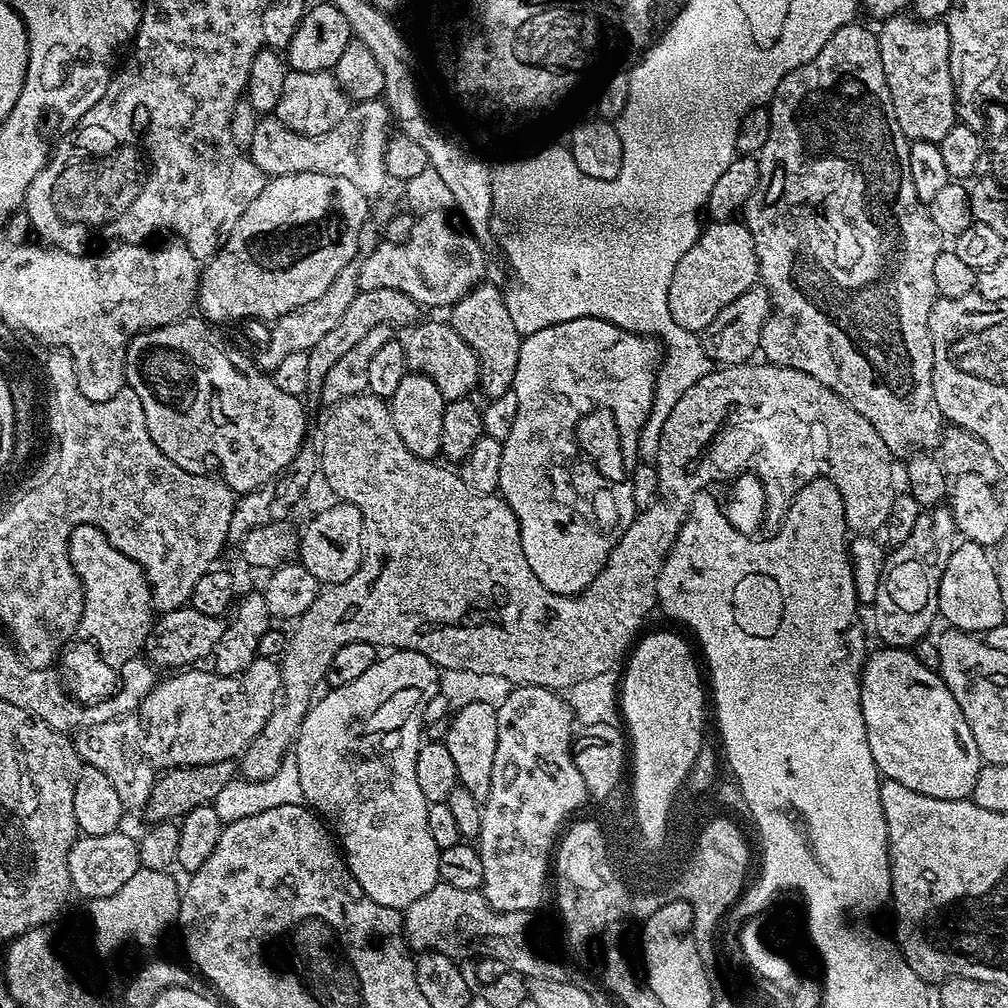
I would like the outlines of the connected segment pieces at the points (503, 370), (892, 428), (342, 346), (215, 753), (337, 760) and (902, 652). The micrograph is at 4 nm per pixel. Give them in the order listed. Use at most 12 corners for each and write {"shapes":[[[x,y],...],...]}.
{"shapes":[[[480,283],[446,323],[480,362],[488,400],[511,392],[522,338],[505,293]],[[879,35],[770,101],[760,352],[935,449],[942,237]],[[392,288],[360,290],[308,352],[309,393],[374,326],[413,327],[421,307]],[[280,664],[180,670],[140,702],[157,769],[236,760],[282,692]],[[389,651],[304,715],[294,759],[358,886],[405,910],[441,848],[414,764],[442,692]],[[880,646],[860,674],[876,769],[969,799],[978,742],[939,671]]]}

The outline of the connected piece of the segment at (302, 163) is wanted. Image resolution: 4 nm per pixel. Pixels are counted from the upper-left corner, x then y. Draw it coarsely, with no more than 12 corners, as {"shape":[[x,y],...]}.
{"shape":[[380,98],[300,135],[259,119],[248,155],[266,176],[329,174],[375,198],[391,128]]}

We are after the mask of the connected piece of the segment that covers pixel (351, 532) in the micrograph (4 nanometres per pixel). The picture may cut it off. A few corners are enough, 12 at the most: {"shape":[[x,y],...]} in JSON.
{"shape":[[332,502],[300,532],[298,562],[321,585],[364,561],[364,515]]}

